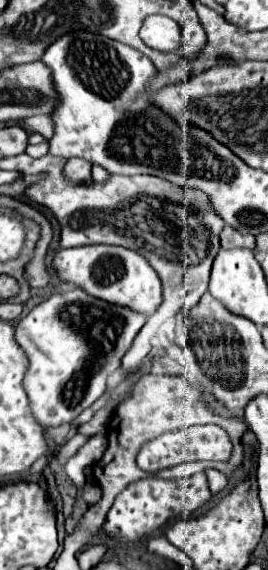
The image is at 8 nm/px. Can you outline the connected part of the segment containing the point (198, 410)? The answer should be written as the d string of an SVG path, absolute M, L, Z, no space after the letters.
M147 373L139 379L137 387L133 389L133 395L129 401L121 403L115 413L113 413L113 419L109 423L109 433L107 433L107 439L109 439L109 445L107 445L107 451L105 455L101 457L101 461L97 461L93 465L93 475L103 491L103 497L99 503L91 505L87 509L87 513L79 519L75 531L71 535L65 537L65 547L75 547L79 553L85 545L91 543L91 539L101 531L103 523L105 523L105 515L109 511L109 507L113 505L113 499L117 493L121 493L129 483L133 481L139 481L143 479L143 471L137 467L135 463L135 457L139 453L139 449L143 447L145 441L151 441L163 433L169 433L169 431L175 431L175 429L187 429L187 427L193 427L193 425L205 425L205 423L215 423L223 429L227 429L231 441L233 441L233 455L231 455L231 461L227 463L221 463L221 461L191 461L191 463L181 463L177 467L169 467L169 469L163 469L159 473L155 473L155 477L159 479L183 479L183 477L191 477L195 473L203 473L207 469L217 469L225 475L231 475L235 469L239 469L243 465L243 459L245 459L245 451L243 451L243 445L241 445L241 435L245 431L249 431L245 419L241 419L241 415L235 415L235 417L221 417L217 413L213 413L211 409L207 409L207 405L203 403L201 399L201 389L199 387L193 387L189 385L183 377L177 377L177 375L153 375L153 373Z

